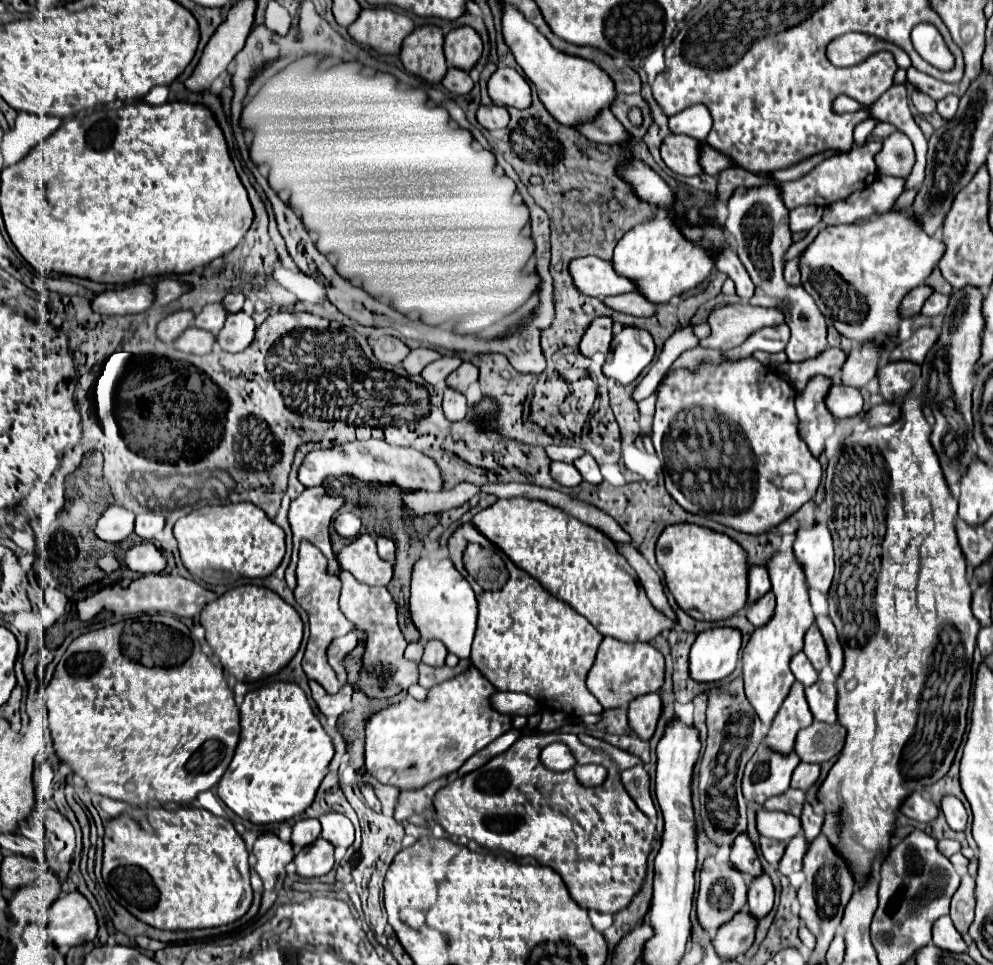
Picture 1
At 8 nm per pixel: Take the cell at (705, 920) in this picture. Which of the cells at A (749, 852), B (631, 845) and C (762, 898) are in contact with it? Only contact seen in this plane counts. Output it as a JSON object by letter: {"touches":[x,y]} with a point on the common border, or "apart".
{"A":{"touches":[737,870]},"B":"apart","C":{"touches":[746,893]}}

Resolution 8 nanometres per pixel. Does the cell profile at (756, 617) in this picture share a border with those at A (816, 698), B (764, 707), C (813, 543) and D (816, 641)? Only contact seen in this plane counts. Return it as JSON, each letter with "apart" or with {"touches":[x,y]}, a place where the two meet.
{"A":"apart","B":{"touches":[773,610]},"C":"apart","D":"apart"}

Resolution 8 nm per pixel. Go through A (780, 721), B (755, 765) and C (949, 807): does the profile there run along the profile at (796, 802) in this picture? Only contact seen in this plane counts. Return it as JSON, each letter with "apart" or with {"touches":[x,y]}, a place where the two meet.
{"A":"apart","B":{"touches":[776,795]},"C":"apart"}

